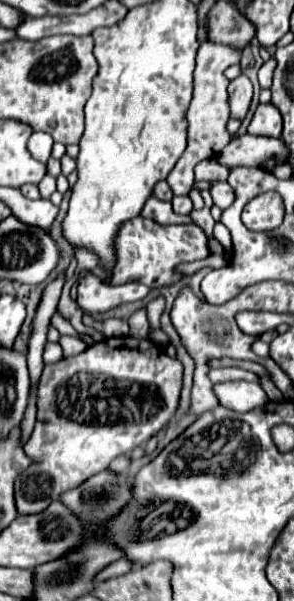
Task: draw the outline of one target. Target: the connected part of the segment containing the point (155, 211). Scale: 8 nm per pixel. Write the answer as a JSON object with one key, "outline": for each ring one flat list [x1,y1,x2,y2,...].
{"outline":[[150,197,140,213,142,217,148,217,148,219,154,219,161,225,169,224,189,224,193,223,191,218,186,215,176,215,172,211,172,205,168,201,162,201,158,197]]}

